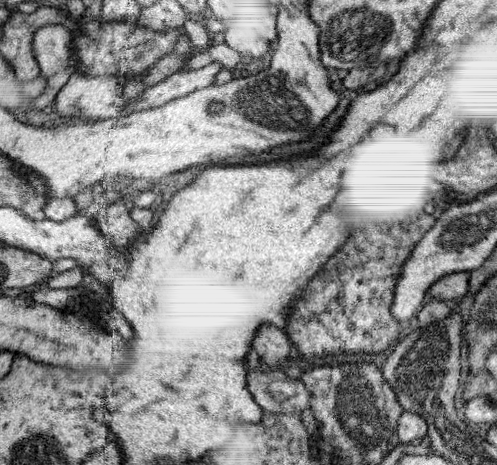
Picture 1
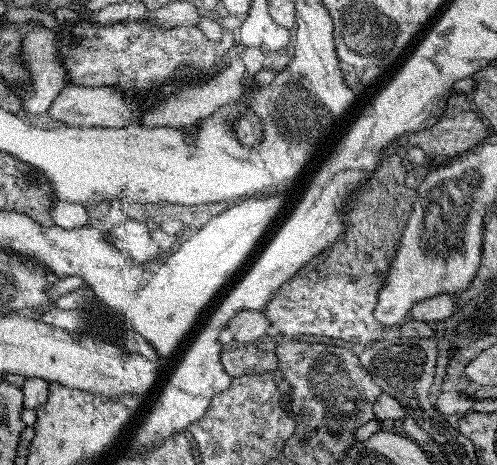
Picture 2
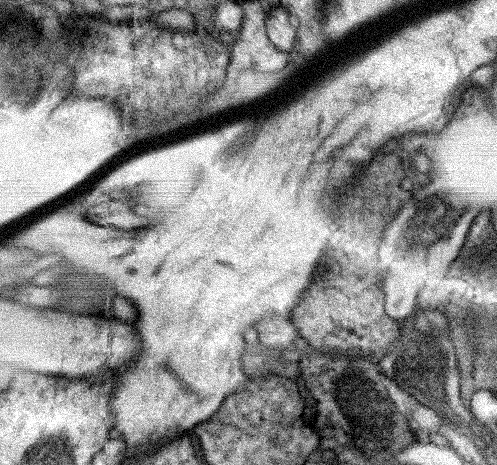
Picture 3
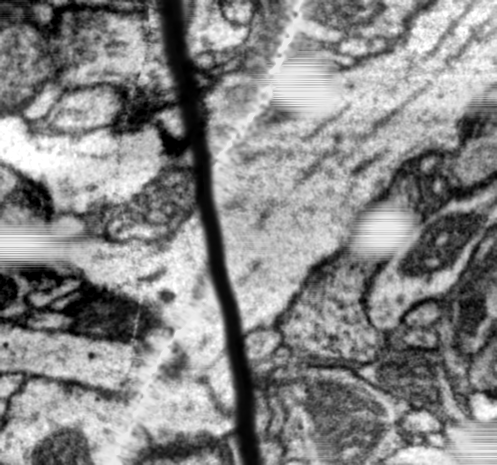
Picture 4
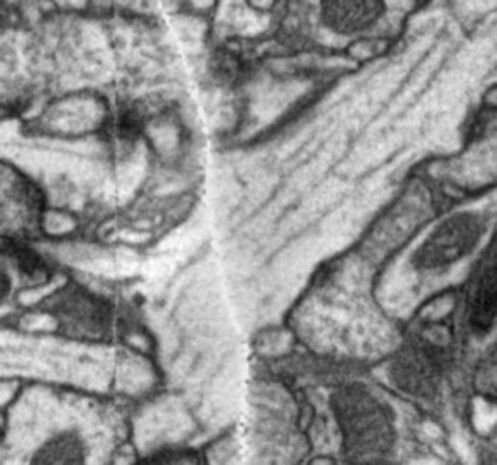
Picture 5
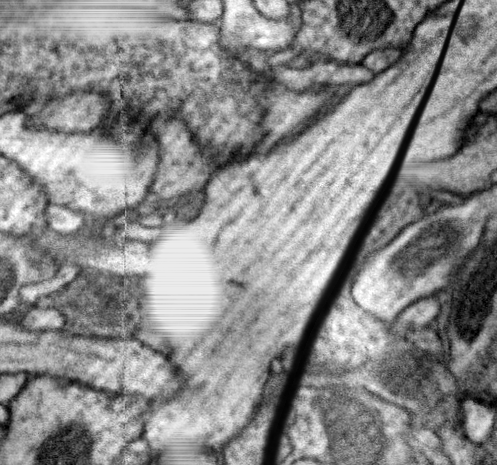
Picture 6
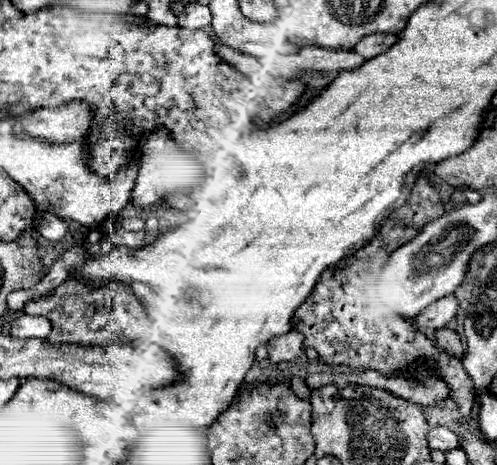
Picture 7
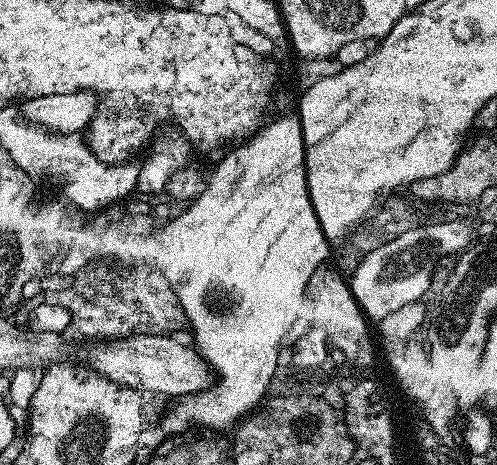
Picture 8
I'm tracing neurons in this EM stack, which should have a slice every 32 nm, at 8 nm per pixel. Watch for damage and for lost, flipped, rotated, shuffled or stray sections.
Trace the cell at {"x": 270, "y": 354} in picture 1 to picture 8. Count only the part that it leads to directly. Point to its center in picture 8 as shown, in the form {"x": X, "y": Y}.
{"x": 313, "y": 349}

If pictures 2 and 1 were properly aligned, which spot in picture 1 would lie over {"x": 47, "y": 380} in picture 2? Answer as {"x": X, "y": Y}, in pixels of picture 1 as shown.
{"x": 13, "y": 356}

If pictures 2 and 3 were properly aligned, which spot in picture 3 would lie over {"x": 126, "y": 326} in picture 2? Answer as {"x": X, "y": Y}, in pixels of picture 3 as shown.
{"x": 105, "y": 291}

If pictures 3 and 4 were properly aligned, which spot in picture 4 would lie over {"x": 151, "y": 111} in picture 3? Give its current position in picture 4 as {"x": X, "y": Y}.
{"x": 160, "y": 84}

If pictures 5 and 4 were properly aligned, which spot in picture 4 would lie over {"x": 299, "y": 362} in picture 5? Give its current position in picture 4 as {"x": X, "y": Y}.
{"x": 280, "y": 367}

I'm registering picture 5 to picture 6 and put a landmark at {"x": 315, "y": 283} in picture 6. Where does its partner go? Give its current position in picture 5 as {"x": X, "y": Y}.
{"x": 292, "y": 268}

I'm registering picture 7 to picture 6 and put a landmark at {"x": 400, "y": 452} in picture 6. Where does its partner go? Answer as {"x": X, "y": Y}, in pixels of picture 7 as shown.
{"x": 416, "y": 448}

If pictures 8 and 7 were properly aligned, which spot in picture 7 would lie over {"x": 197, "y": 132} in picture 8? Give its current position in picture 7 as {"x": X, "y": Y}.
{"x": 187, "y": 148}

